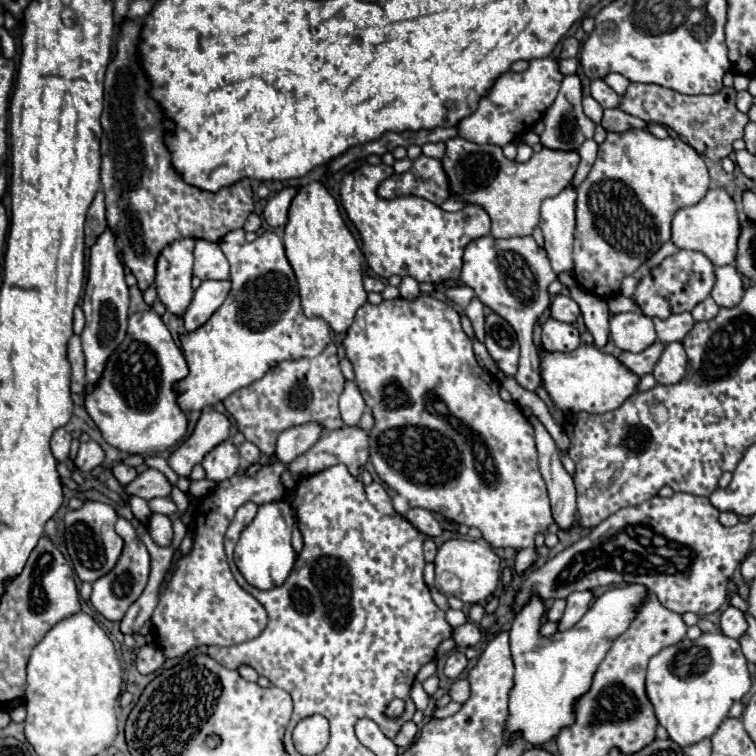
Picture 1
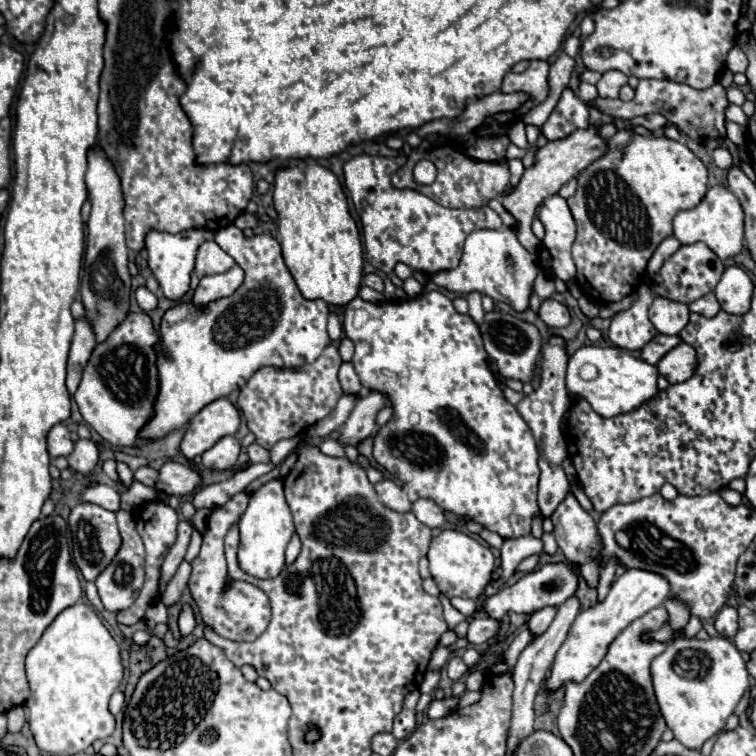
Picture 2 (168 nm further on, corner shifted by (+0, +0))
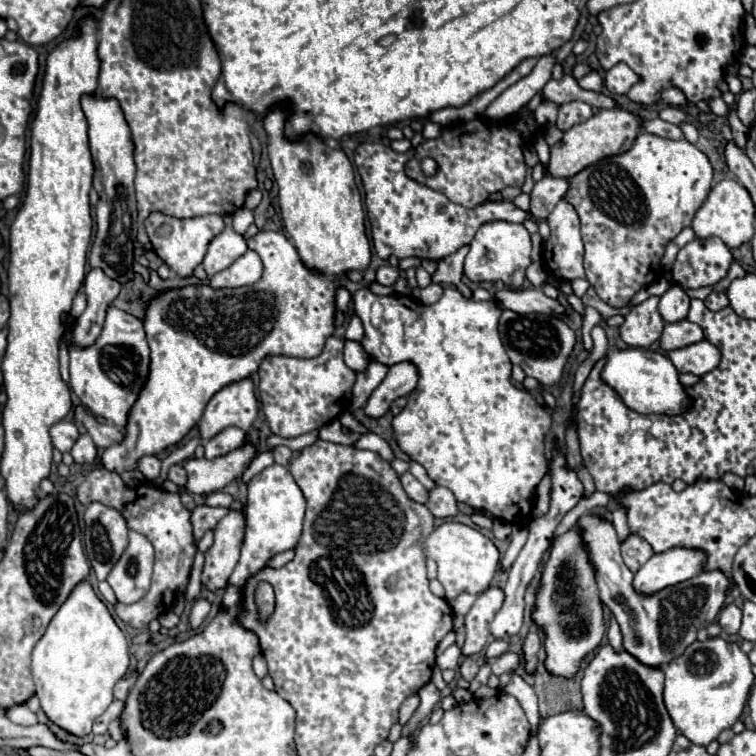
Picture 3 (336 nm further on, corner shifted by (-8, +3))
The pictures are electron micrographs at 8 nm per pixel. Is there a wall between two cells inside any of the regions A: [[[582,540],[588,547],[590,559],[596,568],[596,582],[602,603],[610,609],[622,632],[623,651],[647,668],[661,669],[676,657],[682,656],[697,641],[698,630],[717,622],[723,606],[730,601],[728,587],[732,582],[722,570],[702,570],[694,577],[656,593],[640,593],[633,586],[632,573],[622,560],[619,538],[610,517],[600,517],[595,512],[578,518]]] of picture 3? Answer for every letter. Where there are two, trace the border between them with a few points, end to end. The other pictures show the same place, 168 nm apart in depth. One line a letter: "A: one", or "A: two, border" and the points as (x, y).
A: one

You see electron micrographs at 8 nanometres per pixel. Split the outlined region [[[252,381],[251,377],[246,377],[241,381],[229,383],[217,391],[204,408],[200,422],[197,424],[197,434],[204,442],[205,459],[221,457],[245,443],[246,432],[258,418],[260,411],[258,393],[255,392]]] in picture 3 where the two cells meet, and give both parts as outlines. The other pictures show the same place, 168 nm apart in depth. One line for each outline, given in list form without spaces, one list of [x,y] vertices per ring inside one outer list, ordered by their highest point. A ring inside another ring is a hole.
[[[251,377],[229,383],[214,394],[204,408],[197,434],[208,441],[222,429],[235,426],[247,432],[258,418],[260,402]]]
[[[228,426],[203,444],[205,459],[215,459],[238,449],[245,443],[246,432],[235,426]]]

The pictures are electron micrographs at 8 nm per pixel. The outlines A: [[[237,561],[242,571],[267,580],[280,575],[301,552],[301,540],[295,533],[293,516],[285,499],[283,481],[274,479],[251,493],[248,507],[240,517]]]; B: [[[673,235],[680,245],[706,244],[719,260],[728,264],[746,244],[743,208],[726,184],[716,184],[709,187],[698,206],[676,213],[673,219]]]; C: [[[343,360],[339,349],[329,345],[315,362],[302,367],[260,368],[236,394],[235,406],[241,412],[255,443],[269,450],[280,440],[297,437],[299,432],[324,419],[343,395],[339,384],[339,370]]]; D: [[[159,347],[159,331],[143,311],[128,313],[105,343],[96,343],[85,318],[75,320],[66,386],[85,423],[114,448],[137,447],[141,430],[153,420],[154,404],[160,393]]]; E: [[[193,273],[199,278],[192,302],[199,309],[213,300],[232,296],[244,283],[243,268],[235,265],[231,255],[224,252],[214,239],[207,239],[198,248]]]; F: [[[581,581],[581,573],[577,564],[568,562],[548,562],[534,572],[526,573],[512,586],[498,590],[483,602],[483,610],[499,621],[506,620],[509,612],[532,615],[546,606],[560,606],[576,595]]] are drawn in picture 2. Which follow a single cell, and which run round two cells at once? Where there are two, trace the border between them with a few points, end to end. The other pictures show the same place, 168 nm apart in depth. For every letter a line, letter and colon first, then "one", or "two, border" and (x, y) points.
A: two, border (295, 533), (285, 547), (284, 560), (287, 564)
B: one
C: one
D: two, border (97, 343), (87, 360), (73, 395)
E: two, border (234, 266), (221, 273), (204, 275), (199, 279)
F: one

